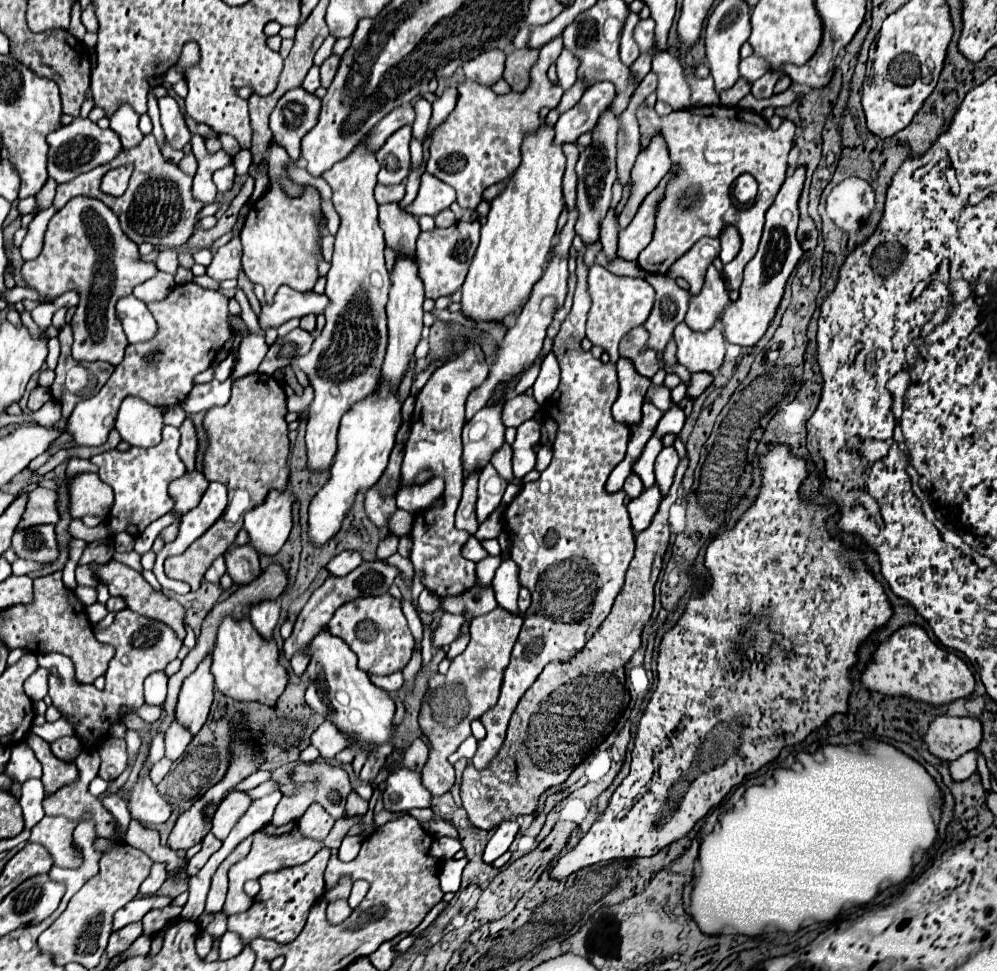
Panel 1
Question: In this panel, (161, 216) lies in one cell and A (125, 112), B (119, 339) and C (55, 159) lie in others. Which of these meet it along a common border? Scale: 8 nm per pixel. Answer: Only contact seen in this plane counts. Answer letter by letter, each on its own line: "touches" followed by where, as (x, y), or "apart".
A: touches (135, 145)
B: touches (108, 207)
C: touches (91, 169)

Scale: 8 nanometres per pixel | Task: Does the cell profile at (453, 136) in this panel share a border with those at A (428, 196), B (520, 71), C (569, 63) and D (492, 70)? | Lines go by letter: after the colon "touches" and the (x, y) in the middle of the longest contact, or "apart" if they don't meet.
A: touches (443, 182)
B: touches (530, 76)
C: touches (559, 55)
D: touches (478, 83)

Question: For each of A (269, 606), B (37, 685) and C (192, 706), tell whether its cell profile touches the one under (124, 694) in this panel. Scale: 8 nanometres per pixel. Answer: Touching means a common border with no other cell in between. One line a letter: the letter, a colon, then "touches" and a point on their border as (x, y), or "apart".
A: apart
B: touches (48, 676)
C: apart

